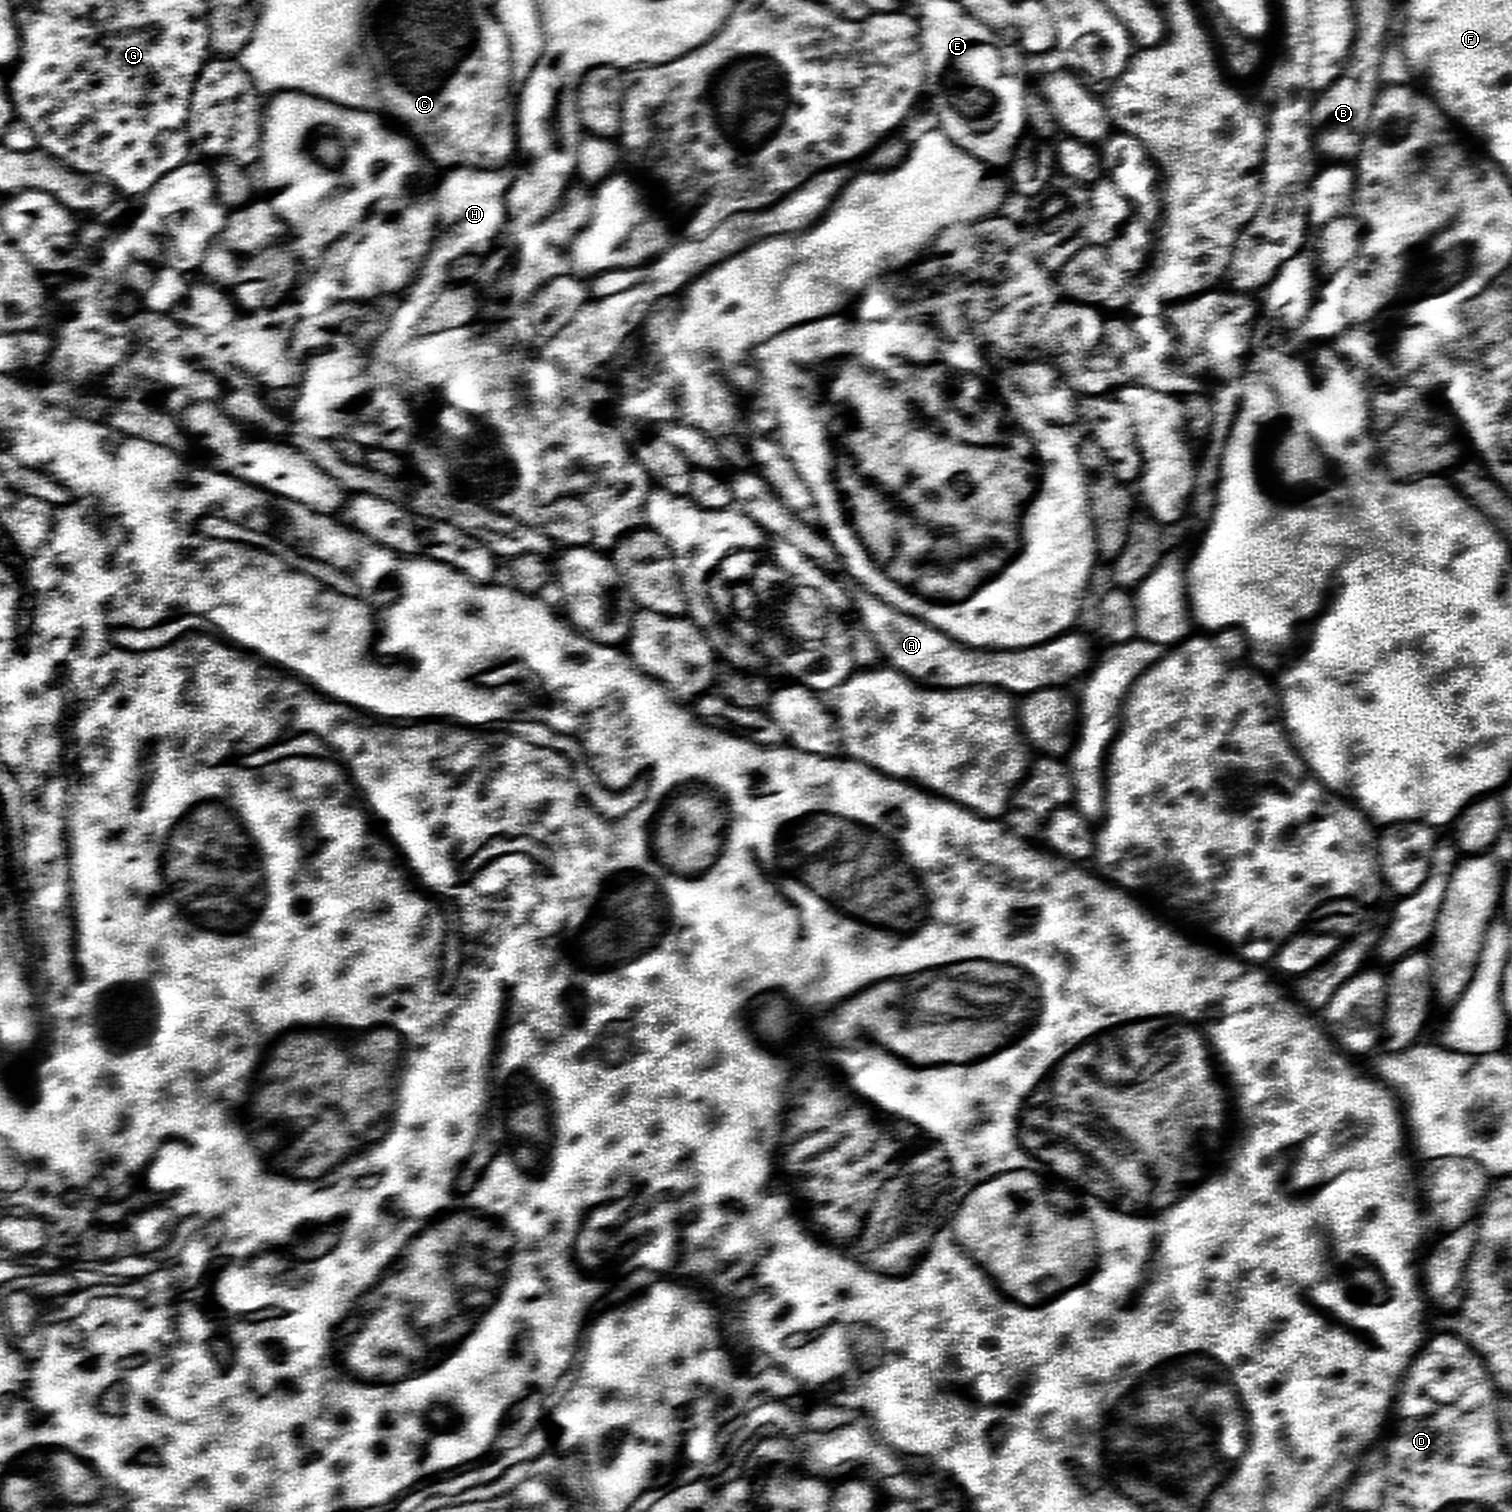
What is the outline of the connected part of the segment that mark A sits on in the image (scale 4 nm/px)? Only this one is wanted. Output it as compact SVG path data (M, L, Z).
M860 594L860 597L855 597L854 600L854 608L857 608L860 611L860 616L864 619L864 624L866 627L866 632L868 636L872 638L873 641L878 645L879 651L882 653L883 659L888 659L893 669L895 671L911 678L916 682L927 682L932 686L939 686L941 689L947 690L949 688L982 688L985 690L999 690L1001 692L1006 692L1006 686L1010 686L1010 694L1013 690L1024 690L1024 688L1028 688L1031 692L1034 692L1034 686L1038 686L1036 682L1026 682L1024 680L1024 676L1020 676L1020 672L1018 672L1018 664L1008 664L1008 660L990 660L990 658L996 658L996 650L981 650L978 648L970 648L967 644L962 644L958 640L953 640L951 636L947 636L945 632L940 631L938 628L934 628L929 624L925 623L924 620L917 620L914 616L908 616L905 612L899 612L896 608L891 608L885 600L879 600L878 597L873 596L871 594Z

